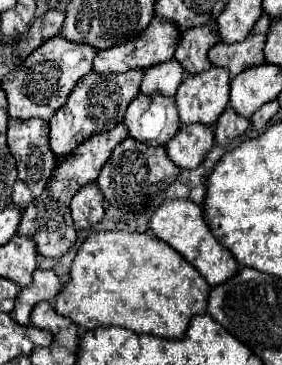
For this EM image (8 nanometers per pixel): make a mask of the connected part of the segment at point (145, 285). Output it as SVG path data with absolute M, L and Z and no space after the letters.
M97 231L87 235L79 247L73 265L71 279L55 297L55 311L69 317L83 329L95 327L125 327L135 333L155 335L163 339L179 339L185 335L189 319L193 315L207 311L211 285L195 271L173 247L165 241L151 237L147 233L129 233L129 231Z

